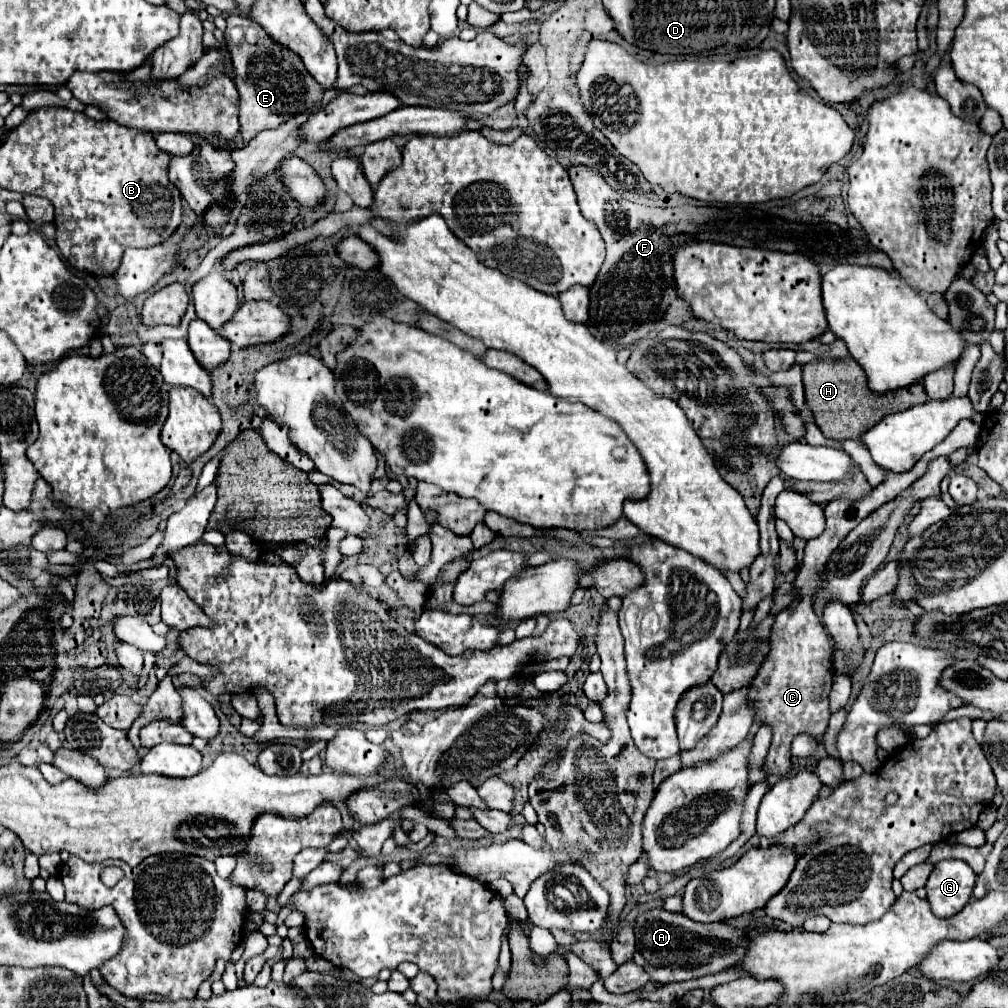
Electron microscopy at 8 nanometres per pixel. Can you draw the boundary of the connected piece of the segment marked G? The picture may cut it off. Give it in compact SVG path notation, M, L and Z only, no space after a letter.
M941 860L927 880L927 902L937 918L949 918L971 900L977 874L963 860Z

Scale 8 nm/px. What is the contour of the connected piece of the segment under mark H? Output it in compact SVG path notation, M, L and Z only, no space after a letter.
M851 356L843 360L831 360L831 358L811 360L809 364L803 366L803 384L805 384L805 402L813 412L815 424L827 438L835 440L857 440L863 432L873 428L883 416L907 410L923 402L923 392L921 396L915 396L913 386L897 390L895 402L893 392L889 394L871 392L863 368Z

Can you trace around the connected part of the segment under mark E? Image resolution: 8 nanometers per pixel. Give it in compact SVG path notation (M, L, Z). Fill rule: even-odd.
M231 14L227 18L227 28L223 32L225 44L231 52L235 68L235 84L241 96L239 106L239 124L241 124L241 146L247 146L261 130L277 128L299 112L319 106L323 98L323 86L307 74L303 62L293 52L287 52L283 46L275 44L263 28L247 16Z

